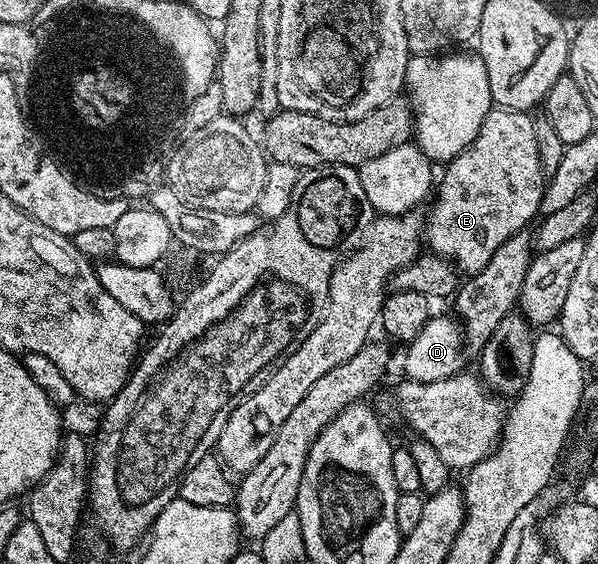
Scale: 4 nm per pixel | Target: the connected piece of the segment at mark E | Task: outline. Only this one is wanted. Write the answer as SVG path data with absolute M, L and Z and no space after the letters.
M492 108L484 116L484 124L480 124L476 140L460 156L445 163L443 170L446 171L441 171L430 218L428 214L424 222L424 242L439 257L451 259L463 275L471 276L485 268L492 254L509 237L527 229L541 208L544 173L536 146L534 118L525 110Z

